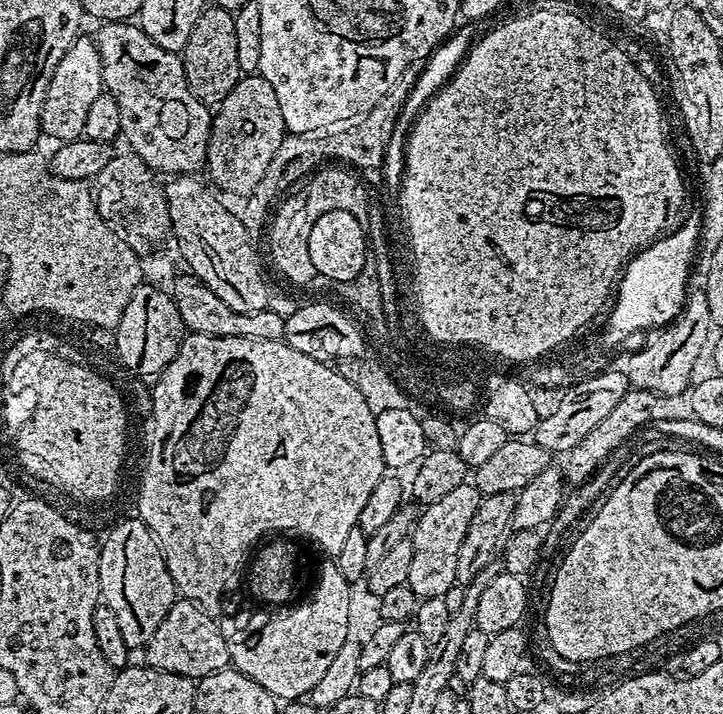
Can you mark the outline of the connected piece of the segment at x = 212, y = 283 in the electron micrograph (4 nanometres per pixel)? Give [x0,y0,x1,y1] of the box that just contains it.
[162,174,269,312]

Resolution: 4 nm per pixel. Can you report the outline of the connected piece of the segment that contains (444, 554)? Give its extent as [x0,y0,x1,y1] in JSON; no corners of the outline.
[406,482,478,598]

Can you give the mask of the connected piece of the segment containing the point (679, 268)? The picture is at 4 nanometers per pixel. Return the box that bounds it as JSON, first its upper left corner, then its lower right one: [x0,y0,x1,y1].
[602,216,701,346]

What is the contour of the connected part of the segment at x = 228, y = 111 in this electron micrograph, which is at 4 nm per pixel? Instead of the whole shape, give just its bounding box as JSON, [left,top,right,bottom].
[206,74,285,193]

